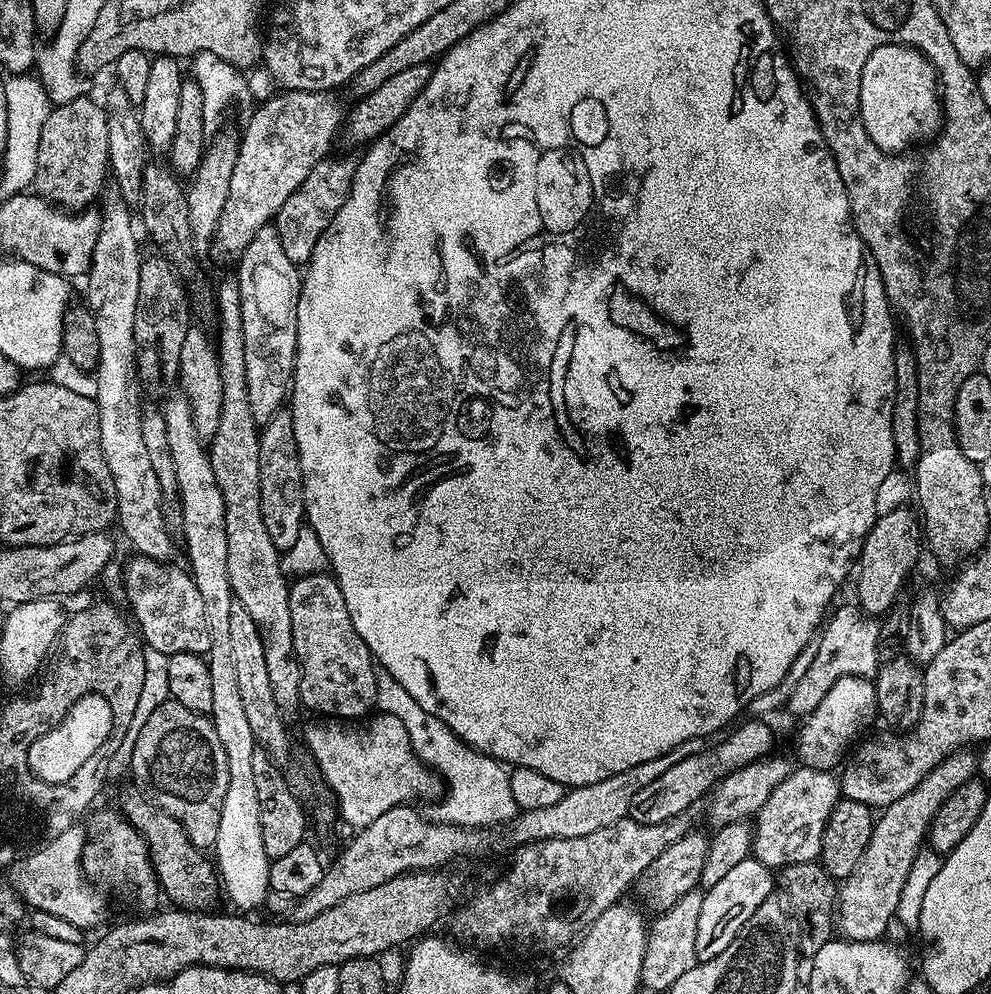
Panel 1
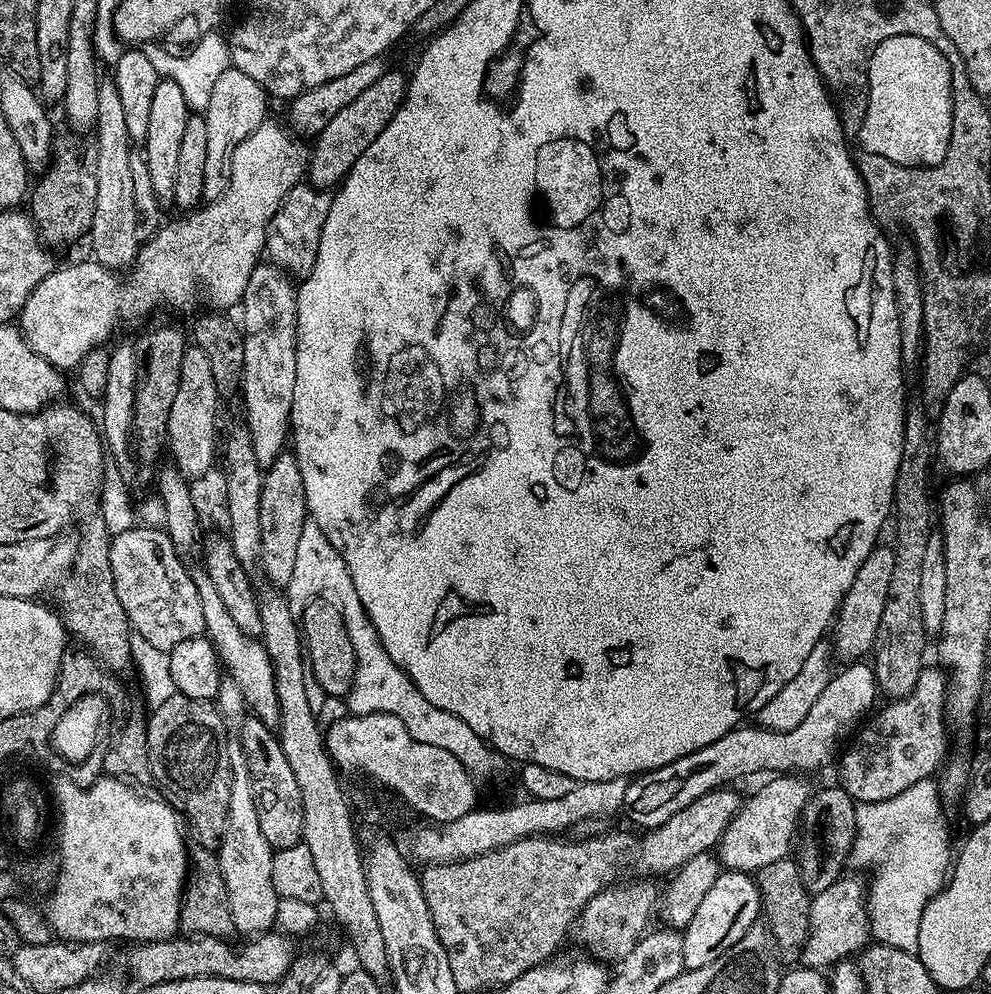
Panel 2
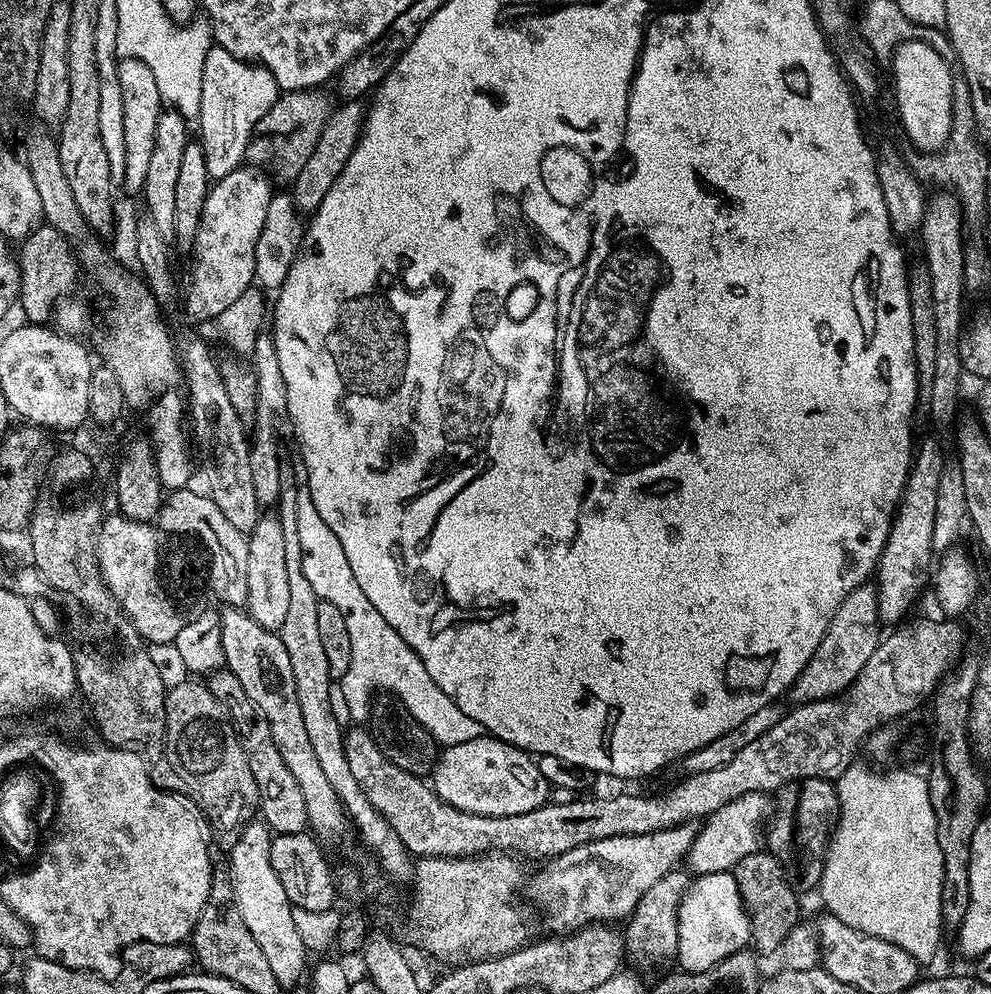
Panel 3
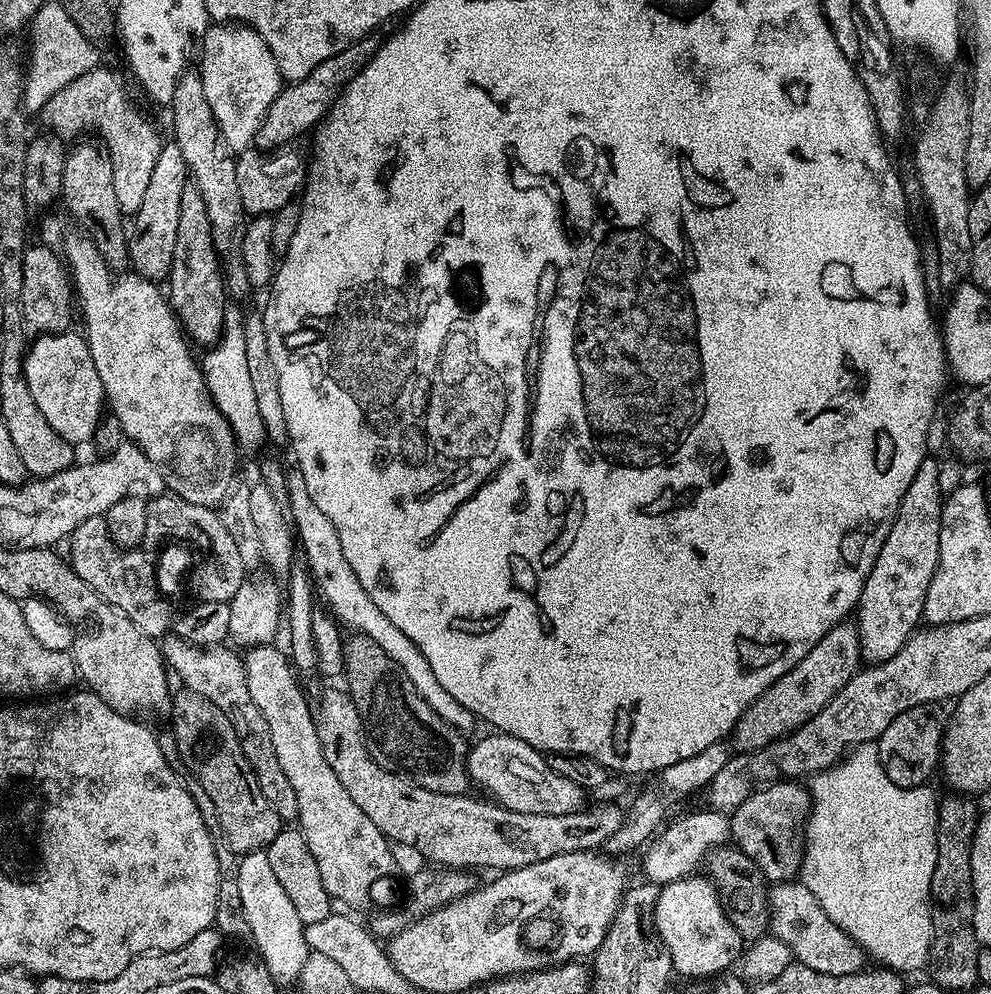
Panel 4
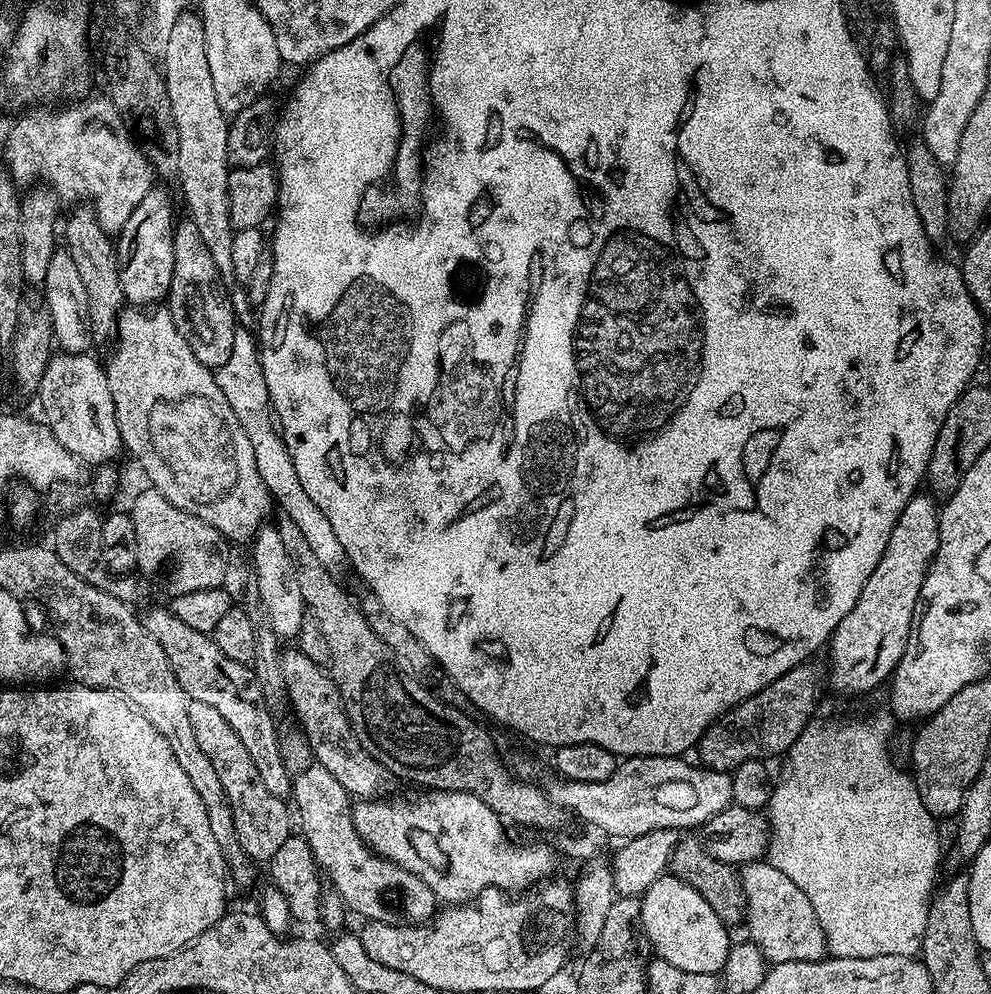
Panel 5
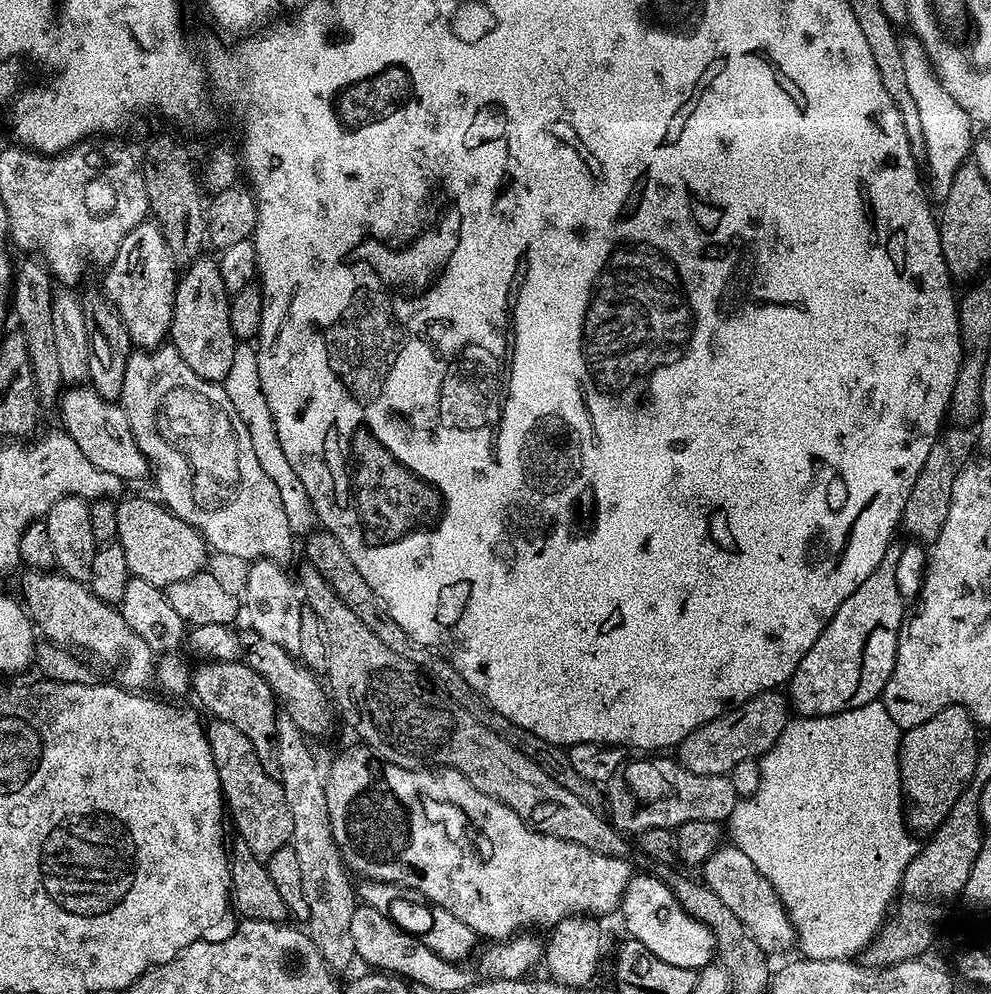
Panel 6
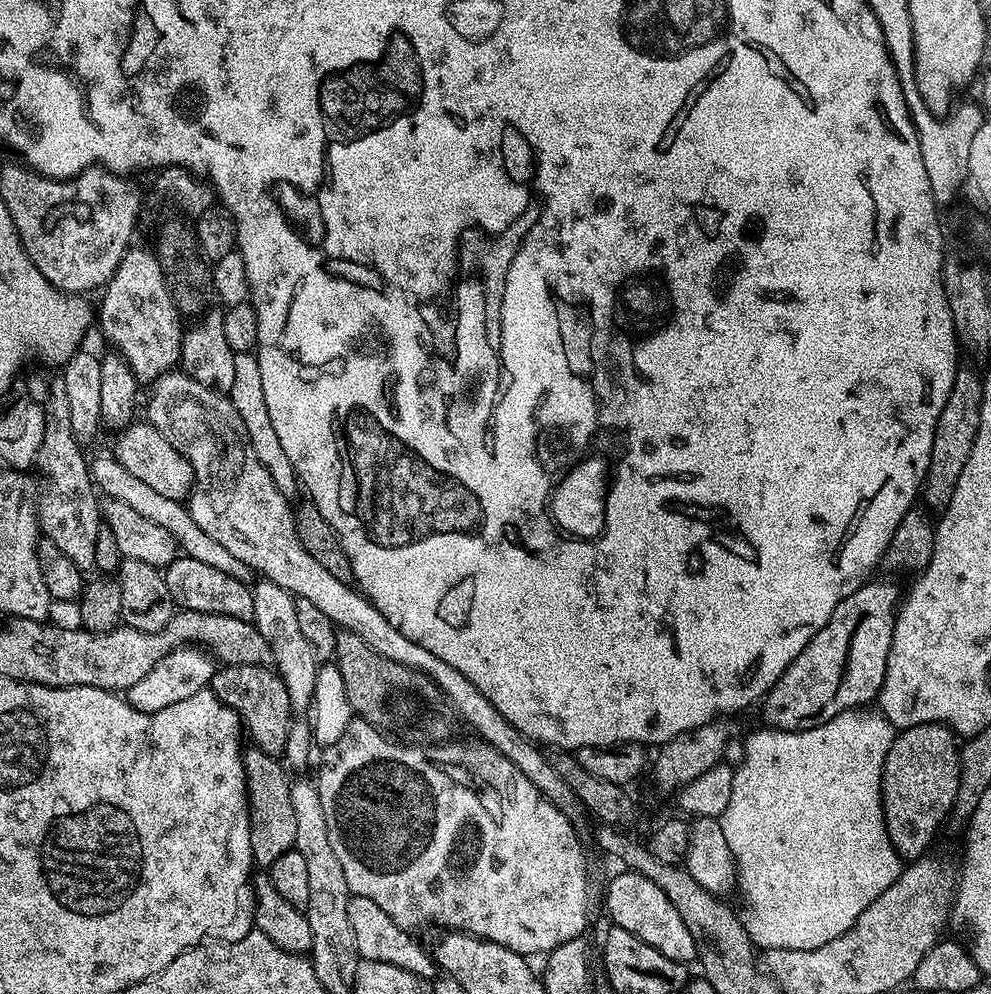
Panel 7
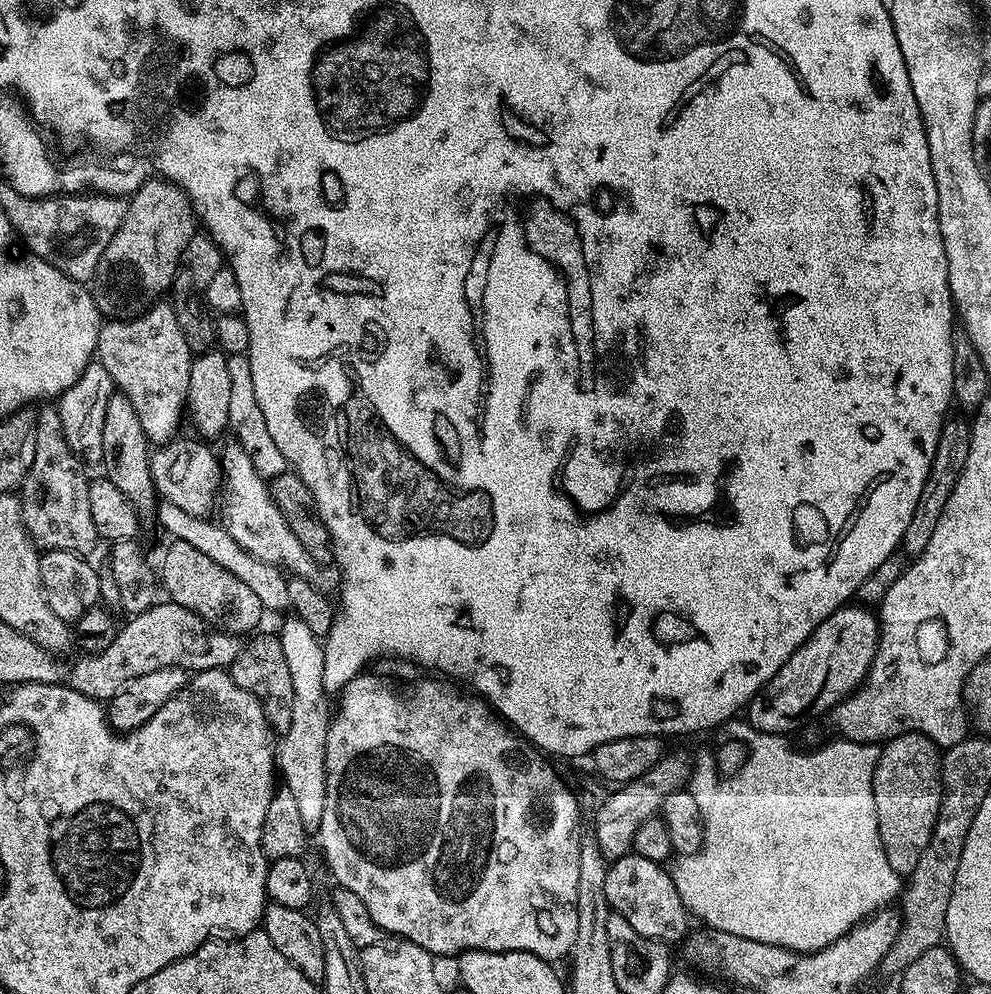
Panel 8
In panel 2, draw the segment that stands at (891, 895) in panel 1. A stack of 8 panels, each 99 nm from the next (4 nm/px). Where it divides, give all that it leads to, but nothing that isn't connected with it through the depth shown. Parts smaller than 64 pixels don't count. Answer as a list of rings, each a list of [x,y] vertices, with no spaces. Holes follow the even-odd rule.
[[[841,878],[834,886],[812,896],[812,922],[808,940],[799,949],[803,967],[828,970],[833,966],[855,957],[869,943],[868,897],[865,881]]]

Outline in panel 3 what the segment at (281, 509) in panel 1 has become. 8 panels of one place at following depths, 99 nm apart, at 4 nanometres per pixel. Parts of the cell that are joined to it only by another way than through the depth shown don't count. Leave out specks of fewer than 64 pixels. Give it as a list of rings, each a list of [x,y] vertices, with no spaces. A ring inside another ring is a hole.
[[[261,515],[247,538],[246,590],[248,591],[248,602],[246,611],[252,615],[254,622],[258,622],[258,626],[278,630],[285,621],[289,607],[289,579],[286,574],[282,526],[275,515]]]

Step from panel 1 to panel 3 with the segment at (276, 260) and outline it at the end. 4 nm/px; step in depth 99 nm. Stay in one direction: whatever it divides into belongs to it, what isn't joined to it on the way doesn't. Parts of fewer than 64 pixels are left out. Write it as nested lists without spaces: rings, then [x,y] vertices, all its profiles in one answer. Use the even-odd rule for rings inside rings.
[[[261,334],[254,342],[250,357],[250,367],[257,380],[257,422],[250,435],[249,458],[251,477],[254,478],[254,494],[260,506],[275,505],[279,498],[279,468],[282,457],[276,446],[280,436],[281,420],[288,415],[286,398],[286,378],[282,378],[282,366],[278,366],[278,350],[271,335]]]

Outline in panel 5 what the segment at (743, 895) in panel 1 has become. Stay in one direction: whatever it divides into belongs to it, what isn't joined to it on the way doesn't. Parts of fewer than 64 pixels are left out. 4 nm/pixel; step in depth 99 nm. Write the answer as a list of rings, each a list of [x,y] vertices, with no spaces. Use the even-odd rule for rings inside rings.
[[[665,874],[645,890],[639,902],[640,927],[659,959],[670,962],[670,966],[678,966],[678,970],[690,970],[694,974],[716,974],[723,969],[730,947],[729,925],[723,924],[718,914],[710,910],[706,898],[702,898],[694,886]]]

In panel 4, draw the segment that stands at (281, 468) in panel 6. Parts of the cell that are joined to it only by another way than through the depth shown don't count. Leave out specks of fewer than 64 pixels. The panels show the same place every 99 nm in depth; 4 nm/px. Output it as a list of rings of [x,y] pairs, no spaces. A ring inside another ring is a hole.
[[[225,307],[224,329],[220,332],[220,339],[207,349],[202,356],[202,371],[204,384],[208,388],[208,395],[216,403],[216,409],[226,418],[230,430],[236,439],[236,447],[241,453],[256,452],[266,444],[266,427],[263,426],[261,411],[258,410],[257,396],[254,395],[253,382],[249,375],[246,362],[245,331],[243,311]],[[298,470],[288,472],[287,511],[290,513],[290,524],[294,529],[302,560],[308,567],[315,591],[321,597],[324,595],[323,603],[327,605],[332,615],[345,629],[352,628],[348,630],[366,637],[367,640],[373,640],[382,650],[386,650],[389,658],[404,671],[406,678],[414,682],[418,694],[422,694],[422,698],[436,711],[438,718],[450,722],[450,726],[454,726],[462,733],[471,733],[471,728],[478,724],[478,717],[458,702],[454,702],[454,697],[446,694],[446,690],[442,690],[438,678],[434,678],[434,670],[430,670],[430,662],[426,662],[426,658],[420,653],[420,647],[410,642],[410,638],[406,638],[406,634],[402,634],[402,630],[398,630],[398,626],[394,626],[394,622],[390,622],[390,618],[386,618],[386,614],[382,614],[382,610],[374,606],[374,598],[370,598],[370,594],[362,590],[358,574],[354,574],[350,562],[346,562],[346,554],[342,554],[338,530],[334,530],[330,518],[326,518],[326,514],[322,514],[322,510],[314,506],[314,498],[310,498],[310,490],[306,490],[306,478],[302,478]]]

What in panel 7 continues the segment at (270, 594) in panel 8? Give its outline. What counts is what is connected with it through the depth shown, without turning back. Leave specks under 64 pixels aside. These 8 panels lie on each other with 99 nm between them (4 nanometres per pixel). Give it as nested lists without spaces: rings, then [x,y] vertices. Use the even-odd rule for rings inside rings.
[[[111,451],[104,452],[101,456],[91,457],[90,475],[93,485],[107,499],[126,502],[126,506],[131,506],[136,513],[142,514],[142,518],[155,522],[157,526],[163,526],[169,531],[176,539],[177,549],[183,555],[198,558],[198,562],[206,562],[206,566],[214,566],[214,570],[222,570],[222,574],[230,574],[236,580],[248,582],[253,579],[252,569],[238,562],[238,558],[234,558],[234,554],[230,554],[226,546],[221,546],[215,538],[210,538],[210,534],[206,534],[206,530],[202,530],[202,526],[194,522],[194,518],[188,513],[187,503],[174,498],[165,498],[162,494],[158,494],[158,490],[146,486],[146,482],[134,478],[134,474],[130,474],[126,466],[122,466],[122,462],[118,462]]]

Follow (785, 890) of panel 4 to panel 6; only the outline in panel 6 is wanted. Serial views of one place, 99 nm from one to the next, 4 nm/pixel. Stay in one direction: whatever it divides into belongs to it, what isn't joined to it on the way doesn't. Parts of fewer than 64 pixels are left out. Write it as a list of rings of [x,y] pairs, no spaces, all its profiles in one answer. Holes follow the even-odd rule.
[[[728,842],[716,849],[710,858],[702,866],[703,883],[707,884],[722,902],[730,908],[731,913],[742,922],[742,926],[747,930],[750,938],[758,944],[764,953],[773,954],[773,952],[788,952],[796,944],[796,928],[788,916],[784,903],[780,901],[780,895],[770,886],[762,874],[758,874],[758,866],[742,854],[735,844]]]

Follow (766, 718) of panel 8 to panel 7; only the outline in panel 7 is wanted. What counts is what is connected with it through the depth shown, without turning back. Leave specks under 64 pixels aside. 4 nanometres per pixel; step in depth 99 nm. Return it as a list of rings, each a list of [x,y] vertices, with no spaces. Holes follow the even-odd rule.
[[[873,579],[865,582],[850,598],[838,602],[830,622],[810,638],[806,650],[786,666],[784,673],[778,678],[768,695],[763,697],[764,721],[770,728],[778,728],[782,732],[797,732],[798,730],[810,730],[814,726],[822,726],[830,722],[843,712],[863,709],[865,706],[879,697],[882,690],[882,682],[886,678],[886,666],[890,658],[890,646],[894,638],[894,626],[896,625],[896,613],[898,611],[898,596],[896,600],[896,588],[892,584],[883,584],[882,581]]]

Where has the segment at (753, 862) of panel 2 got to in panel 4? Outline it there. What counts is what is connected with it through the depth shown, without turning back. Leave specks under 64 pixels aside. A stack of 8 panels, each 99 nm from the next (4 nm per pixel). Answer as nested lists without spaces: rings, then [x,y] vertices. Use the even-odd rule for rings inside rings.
[[[707,810],[708,812],[692,812],[681,820],[669,823],[647,845],[648,853],[644,856],[644,872],[647,883],[661,886],[681,880],[683,876],[693,875],[696,868],[705,863],[709,852],[714,848],[727,845],[730,840],[730,820],[725,813],[719,810]]]

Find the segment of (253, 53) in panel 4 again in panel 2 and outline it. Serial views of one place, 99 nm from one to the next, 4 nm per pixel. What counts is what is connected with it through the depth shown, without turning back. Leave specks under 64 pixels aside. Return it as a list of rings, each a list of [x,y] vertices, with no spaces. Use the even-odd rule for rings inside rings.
[[[229,66],[220,75],[218,82],[214,82],[210,102],[202,112],[207,131],[206,186],[202,186],[205,201],[219,200],[226,186],[230,186],[230,162],[234,162],[234,150],[238,150],[241,142],[258,125],[265,123],[268,103],[270,100],[263,86],[237,68]]]

